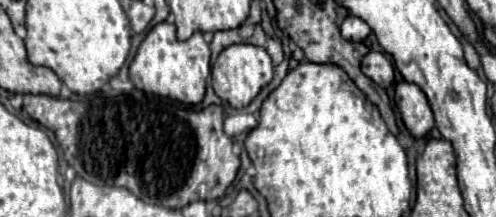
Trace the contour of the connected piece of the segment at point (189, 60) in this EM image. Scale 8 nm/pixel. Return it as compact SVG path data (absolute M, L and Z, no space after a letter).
M160 22L156 24L146 38L142 40L142 44L138 46L138 52L134 56L134 60L130 62L130 80L136 88L144 90L144 92L152 92L158 96L166 96L184 104L200 104L204 98L204 90L206 90L206 78L211 74L210 65L210 46L204 42L202 32L194 32L188 40L180 42L176 38L176 28L168 24L168 22Z

